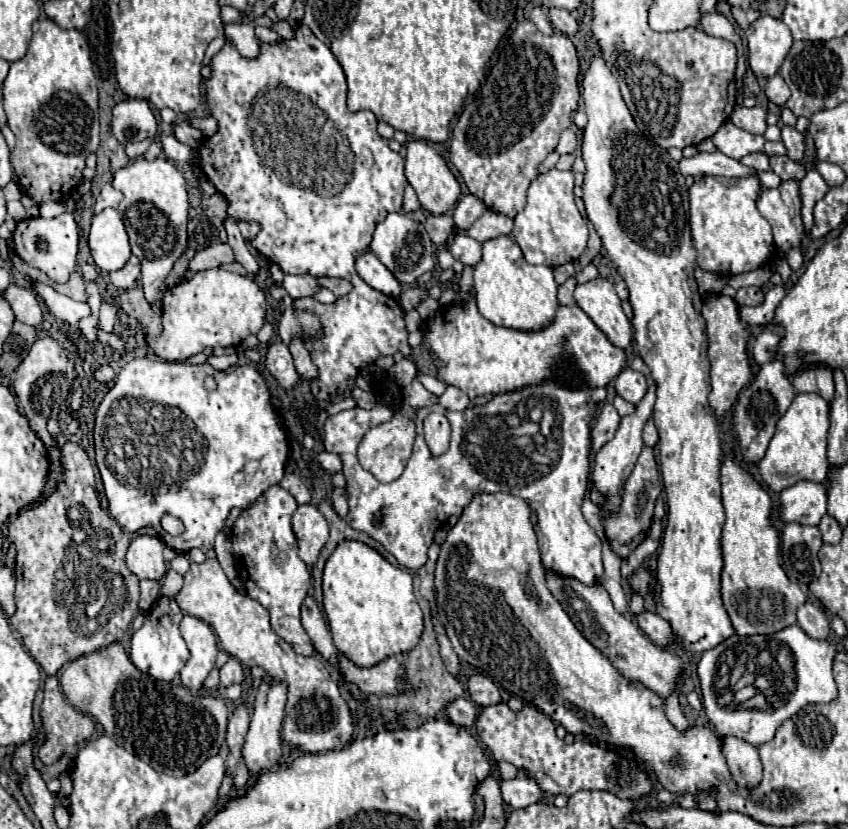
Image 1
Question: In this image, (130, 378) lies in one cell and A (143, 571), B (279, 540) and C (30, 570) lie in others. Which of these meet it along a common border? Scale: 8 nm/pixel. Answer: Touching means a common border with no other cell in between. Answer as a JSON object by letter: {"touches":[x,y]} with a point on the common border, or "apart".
{"A":{"touches":[161,540]},"B":{"touches":[261,494]},"C":{"touches":[119,524]}}

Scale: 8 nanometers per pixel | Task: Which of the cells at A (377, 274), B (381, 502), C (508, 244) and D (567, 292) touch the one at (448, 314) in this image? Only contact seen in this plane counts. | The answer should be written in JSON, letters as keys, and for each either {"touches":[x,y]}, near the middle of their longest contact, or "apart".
{"A":"apart","B":{"touches":[541,384]},"C":{"touches":[508,326]},"D":{"touches":[567,305]}}

